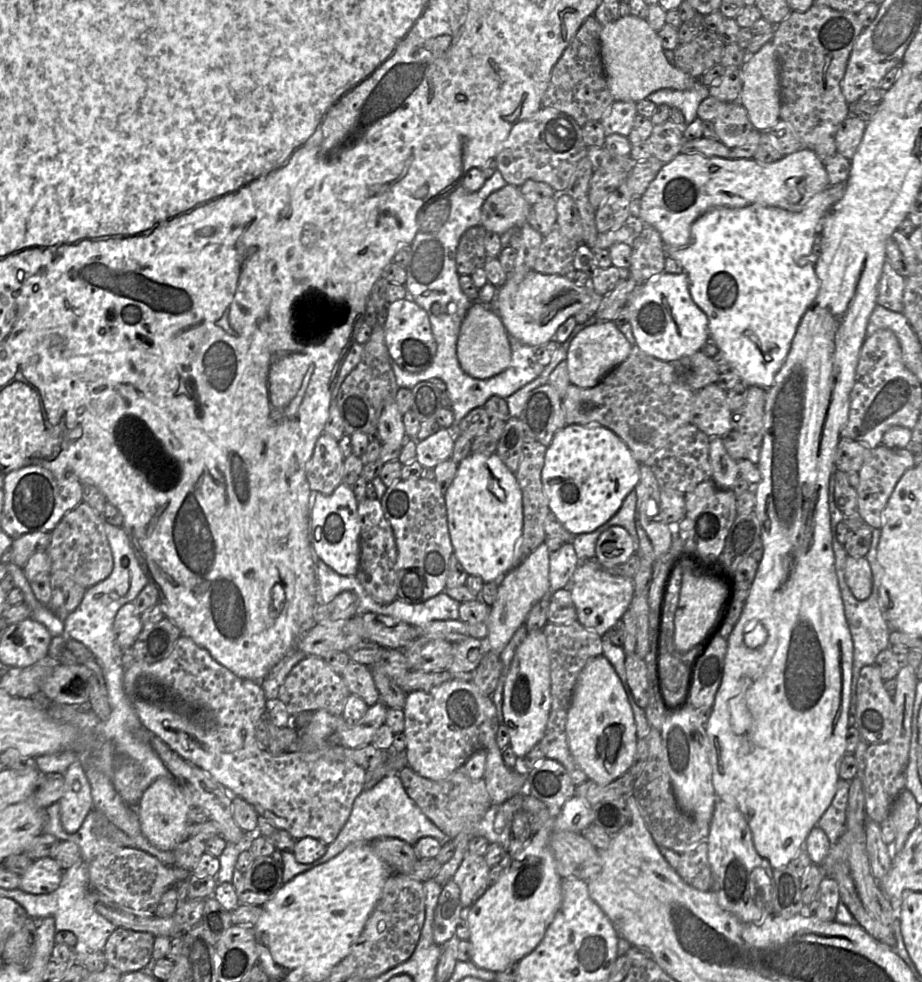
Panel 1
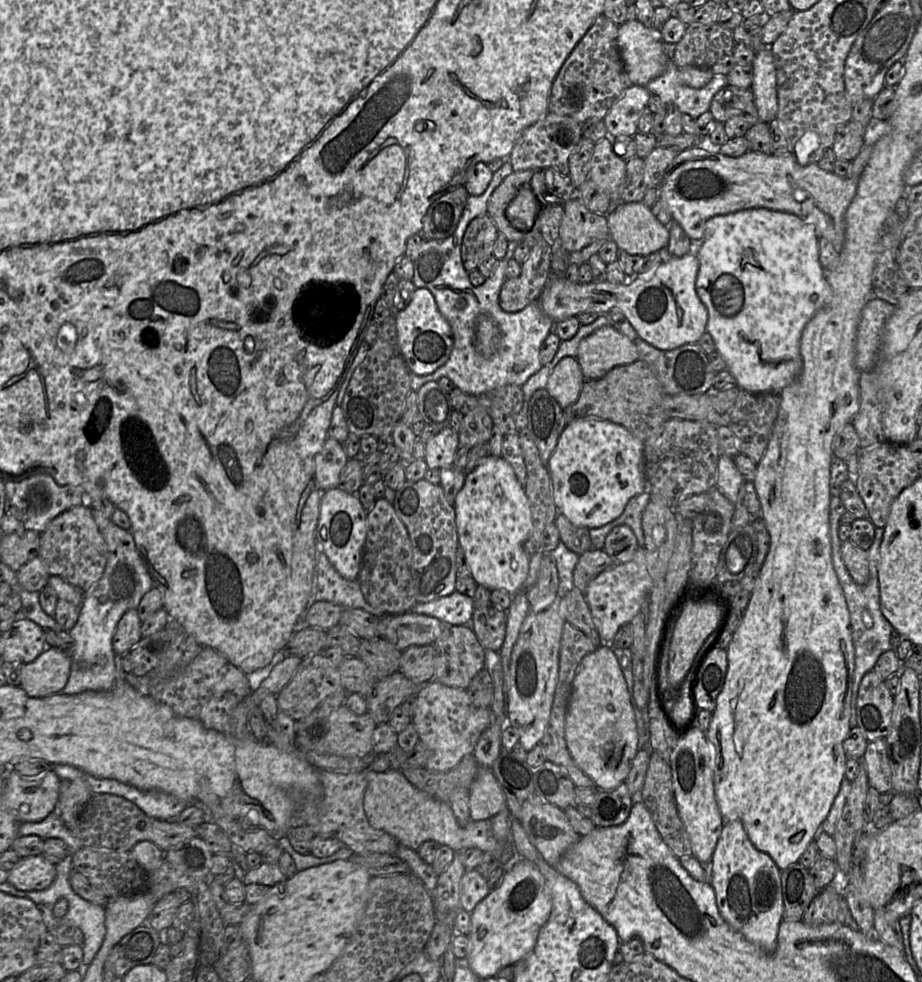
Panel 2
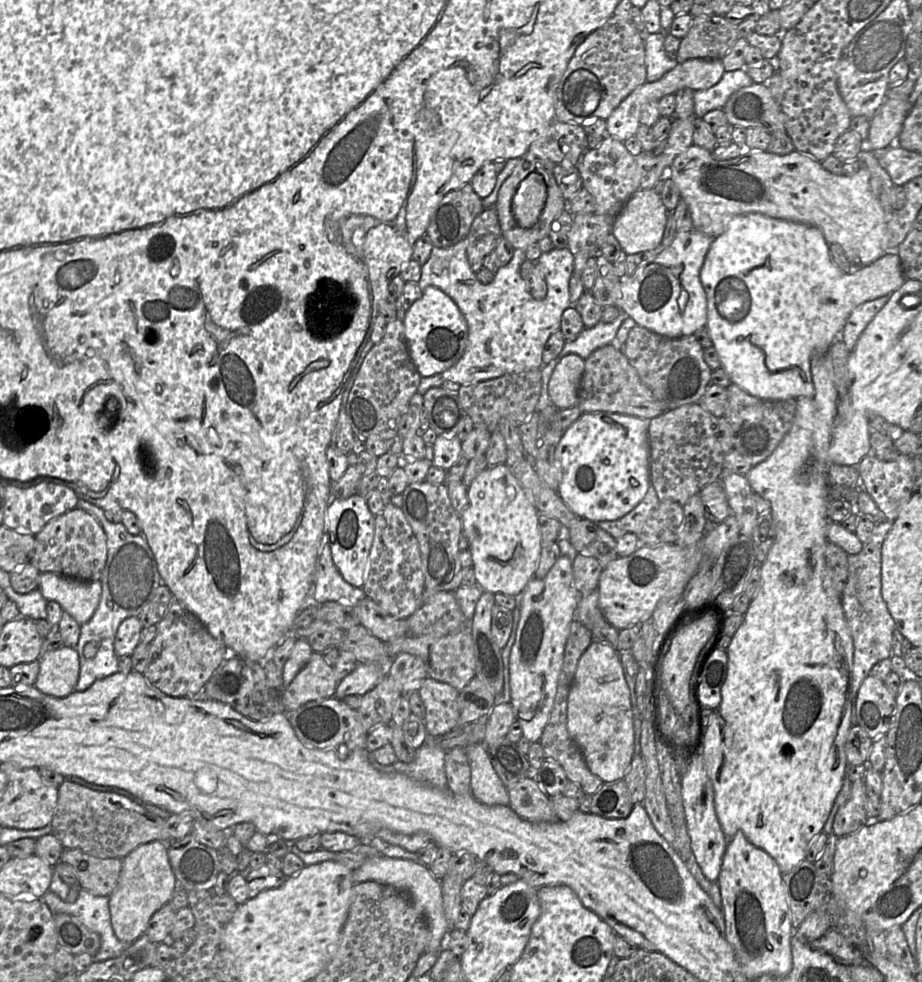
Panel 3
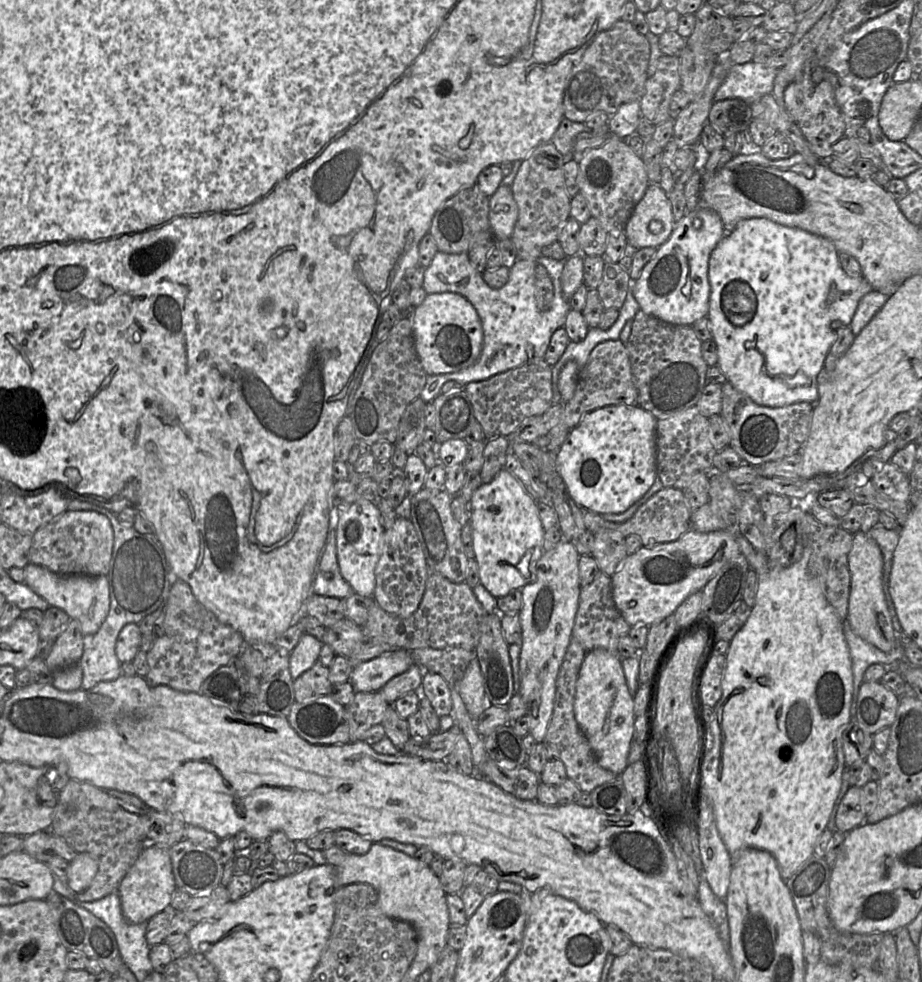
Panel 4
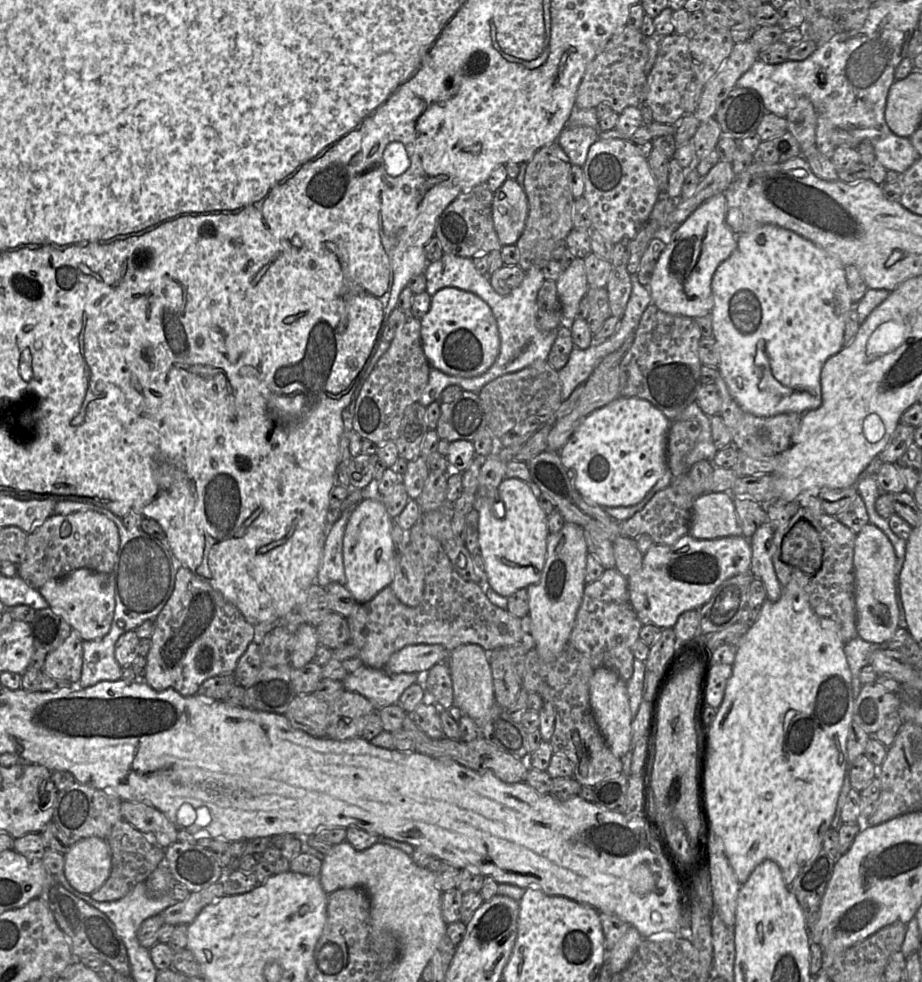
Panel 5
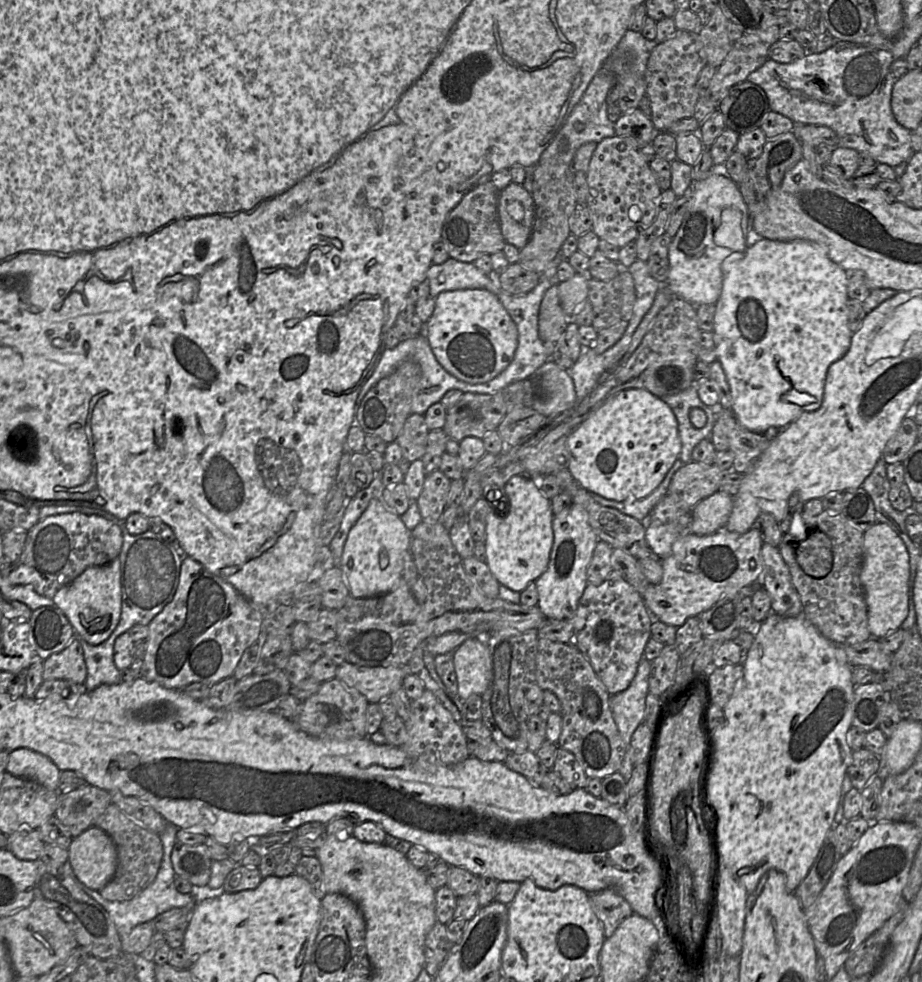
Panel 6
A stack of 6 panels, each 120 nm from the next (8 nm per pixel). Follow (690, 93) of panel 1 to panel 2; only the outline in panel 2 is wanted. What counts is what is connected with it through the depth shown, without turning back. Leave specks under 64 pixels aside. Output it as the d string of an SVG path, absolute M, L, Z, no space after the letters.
M671 61L665 72L651 80L645 87L667 105L675 105L682 114L697 119L709 111L715 94L727 85L727 76L717 74L702 88L689 87L680 79L679 68Z

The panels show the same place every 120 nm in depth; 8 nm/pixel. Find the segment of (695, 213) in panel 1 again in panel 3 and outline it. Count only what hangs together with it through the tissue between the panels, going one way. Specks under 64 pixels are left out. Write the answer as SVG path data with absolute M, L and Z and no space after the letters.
M693 144L674 159L666 177L675 183L681 199L688 205L693 229L712 238L725 231L732 217L757 213L819 229L828 244L841 246L855 268L865 267L891 252L887 239L888 215L870 189L872 176L865 166L853 175L834 175L822 167L821 161L796 150L788 155L777 155L768 150L743 147L738 157L718 160L711 151Z

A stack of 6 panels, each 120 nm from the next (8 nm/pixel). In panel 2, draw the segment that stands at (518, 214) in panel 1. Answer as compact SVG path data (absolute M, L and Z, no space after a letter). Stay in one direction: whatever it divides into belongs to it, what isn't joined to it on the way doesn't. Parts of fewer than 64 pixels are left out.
M543 170L513 171L492 192L487 202L487 215L495 223L499 235L504 236L507 241L521 243L529 235L528 232L539 231L539 214L530 231L515 229L506 217L506 210L510 202L517 196L522 188L529 188L534 173L543 175Z

